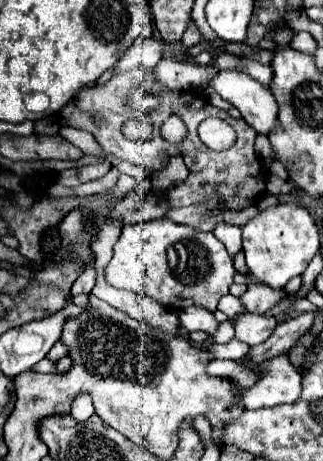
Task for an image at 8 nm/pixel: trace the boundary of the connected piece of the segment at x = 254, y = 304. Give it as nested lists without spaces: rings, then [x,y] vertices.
[[[250,283],[240,299],[248,313],[266,313],[274,305],[278,305],[286,295],[286,289],[268,289],[268,285]]]

